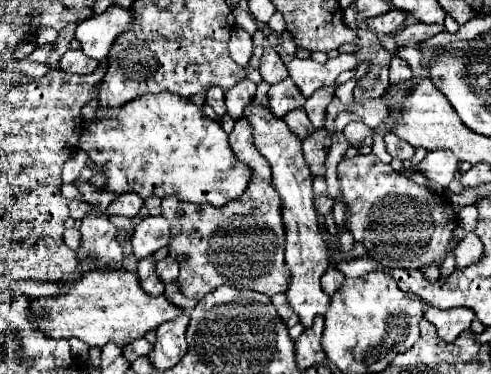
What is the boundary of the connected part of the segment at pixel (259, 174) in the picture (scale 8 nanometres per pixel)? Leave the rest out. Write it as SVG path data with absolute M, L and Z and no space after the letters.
M240 118L230 132L234 154L246 162L254 176L240 200L214 208L206 204L182 202L172 196L162 200L162 216L170 222L170 258L180 262L180 276L214 276L220 284L248 288L274 296L286 292L290 274L284 268L284 226L280 218L280 198L272 188L270 164L252 142L252 128L246 118Z

